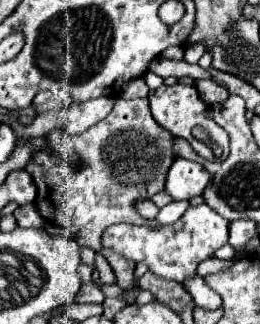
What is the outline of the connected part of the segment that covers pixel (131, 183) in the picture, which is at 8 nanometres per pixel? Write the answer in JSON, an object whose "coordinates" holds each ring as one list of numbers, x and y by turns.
{"coordinates":[[117,98,113,110,107,118,93,124,85,132,73,136,73,144,77,154,81,156,83,164,77,170,59,172,59,160,47,152,43,138,31,140,35,146,35,154,31,164,27,166,29,174,37,184,37,206,41,216,49,224,57,224,69,228,79,242,79,246,91,246,95,252,103,254,105,260,111,264,117,286,127,290,133,284,133,270,135,264,129,260,121,260,115,252,109,252,101,246,101,232,119,222,127,224,153,224,155,220,145,220,137,214,133,202,139,198,149,198,163,190,165,184,165,170,169,170,171,160,175,158,171,150,173,134,161,128,151,112,147,98,125,100]]}

